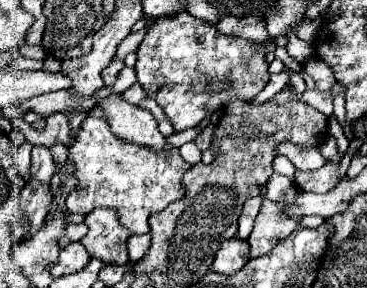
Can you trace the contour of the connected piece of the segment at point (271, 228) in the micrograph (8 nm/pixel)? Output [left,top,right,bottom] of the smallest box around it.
[247,188,299,258]

